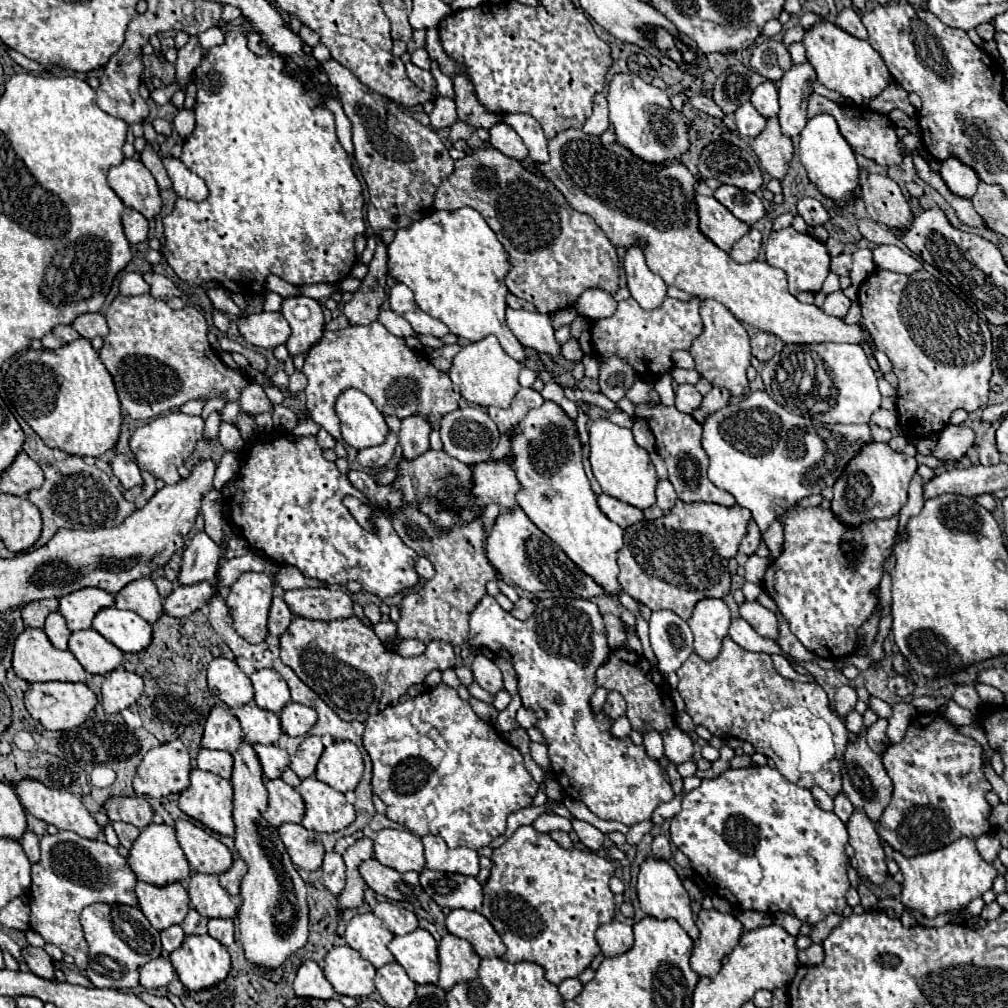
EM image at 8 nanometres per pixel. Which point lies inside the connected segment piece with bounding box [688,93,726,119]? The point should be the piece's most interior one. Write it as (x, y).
(703, 103)

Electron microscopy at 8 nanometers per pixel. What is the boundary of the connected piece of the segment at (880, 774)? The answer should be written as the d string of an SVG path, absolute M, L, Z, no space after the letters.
M852 739L848 741L848 747L844 751L844 763L842 763L842 781L844 781L844 793L852 801L856 809L864 809L868 817L876 823L884 811L884 807L890 801L892 795L892 781L884 771L882 757L876 755L864 739Z

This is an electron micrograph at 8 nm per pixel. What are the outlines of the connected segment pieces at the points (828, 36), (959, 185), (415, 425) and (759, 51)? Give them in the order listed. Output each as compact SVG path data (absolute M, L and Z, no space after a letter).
M822 21L820 25L816 23L814 27L810 27L806 31L802 43L806 45L806 55L808 55L808 61L816 69L818 81L824 87L840 93L842 97L852 99L856 105L868 105L892 81L888 67L884 65L882 57L872 49L872 45L868 41L848 35L846 31L842 31L840 27L836 27L830 21Z
M956 155L942 161L940 175L944 177L946 185L960 197L972 197L972 193L976 193L978 181L980 181L978 173L972 167L968 167L966 163L962 163Z
M412 415L402 419L400 429L400 445L404 447L404 453L408 459L414 459L430 449L428 435L432 431L432 423L422 415Z
M766 39L764 43L754 47L754 53L750 57L752 69L756 69L762 77L770 81L780 81L780 77L794 65L790 59L790 53L782 41Z

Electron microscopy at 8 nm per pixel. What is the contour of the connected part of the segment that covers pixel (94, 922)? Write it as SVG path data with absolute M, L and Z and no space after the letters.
M94 903L80 915L80 923L90 945L90 961L86 977L94 987L130 989L138 985L138 969L148 961L160 957L160 933L150 925L146 915L136 905L108 905Z

